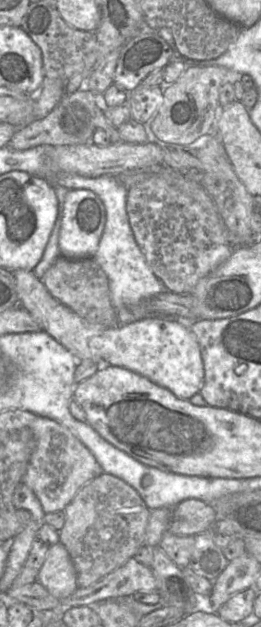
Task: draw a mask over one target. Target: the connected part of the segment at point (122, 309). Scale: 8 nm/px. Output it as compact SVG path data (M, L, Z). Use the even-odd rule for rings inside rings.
M66 174L63 177L58 177L55 185L62 185L69 190L91 190L103 202L106 211L106 222L98 249L93 257L108 277L111 301L118 314L118 324L126 324L152 316L151 313L147 313L143 303L149 298L164 292L166 288L149 267L143 252L135 241L126 210L128 188L116 175L84 177Z

